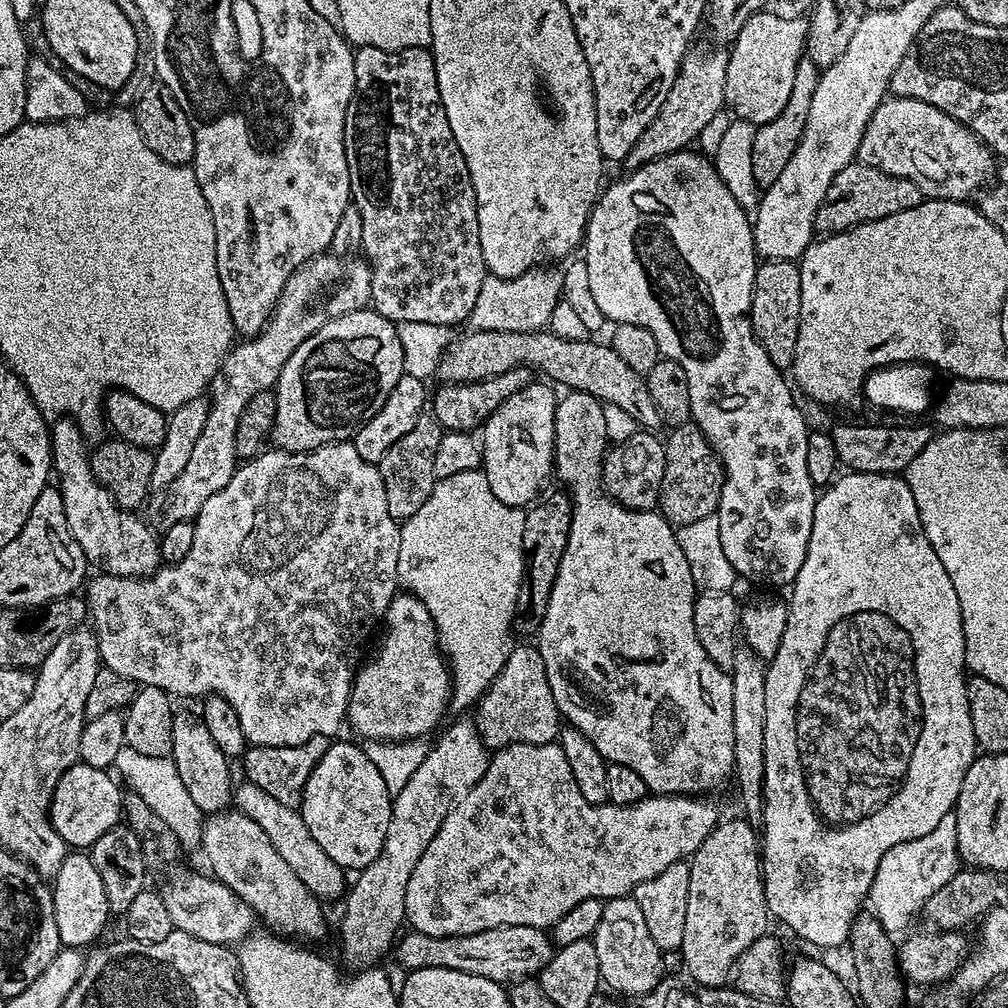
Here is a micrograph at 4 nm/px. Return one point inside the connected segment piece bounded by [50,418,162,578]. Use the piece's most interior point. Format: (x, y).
(115, 539)

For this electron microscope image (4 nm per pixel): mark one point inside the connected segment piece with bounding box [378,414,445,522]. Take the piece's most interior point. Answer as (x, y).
(407, 470)

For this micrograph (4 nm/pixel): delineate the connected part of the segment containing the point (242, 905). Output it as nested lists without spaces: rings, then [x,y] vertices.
[[[176,872],[164,885],[159,885],[158,891],[162,902],[166,902],[166,912],[170,914],[173,929],[190,934],[194,938],[202,938],[202,942],[214,942],[225,946],[239,945],[240,941],[253,931],[252,923],[257,923],[258,920],[250,906],[246,906],[246,902],[242,902],[238,894],[234,894],[234,890],[230,890],[222,881],[208,874],[203,876],[200,872]]]

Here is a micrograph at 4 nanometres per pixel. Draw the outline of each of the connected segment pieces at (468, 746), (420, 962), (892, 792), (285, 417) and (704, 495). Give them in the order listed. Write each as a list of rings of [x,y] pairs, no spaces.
[[[471,719],[456,720],[446,728],[444,736],[435,737],[436,745],[429,747],[422,766],[414,770],[410,782],[394,793],[390,830],[386,830],[382,854],[370,866],[359,869],[356,885],[353,883],[347,889],[344,917],[340,920],[339,963],[345,969],[377,967],[387,950],[389,953],[401,931],[400,924],[405,923],[406,886],[410,883],[410,874],[414,874],[414,866],[418,866],[418,858],[426,854],[426,846],[430,846],[434,834],[438,834],[438,826],[442,826],[456,801],[486,774],[490,752],[480,740],[475,723]]]
[[[498,926],[494,930],[482,930],[478,934],[457,936],[431,936],[408,930],[399,937],[394,948],[396,960],[404,970],[462,970],[466,974],[490,978],[501,986],[511,986],[518,980],[535,977],[548,965],[553,951],[551,935],[545,929],[534,926]]]
[[[854,471],[844,475],[848,476],[833,479],[817,495],[806,558],[796,580],[790,585],[792,596],[786,634],[782,634],[782,646],[778,646],[778,654],[774,654],[766,668],[766,770],[762,805],[764,893],[769,913],[775,919],[777,916],[794,935],[801,936],[816,948],[848,944],[848,933],[856,917],[861,915],[860,903],[863,900],[865,903],[872,891],[882,854],[886,854],[890,846],[930,834],[942,818],[949,816],[955,809],[966,770],[970,770],[978,755],[968,701],[962,606],[958,606],[958,593],[954,591],[954,582],[950,582],[950,574],[946,574],[946,566],[942,566],[942,558],[934,554],[934,546],[930,546],[930,538],[926,538],[914,494],[910,494],[910,486],[899,475]]]
[[[368,306],[328,320],[326,326],[310,334],[282,366],[274,389],[276,409],[271,443],[282,452],[313,452],[327,444],[339,444],[355,437],[356,431],[382,410],[386,398],[390,398],[390,390],[398,386],[398,378],[403,376],[402,342],[398,342],[393,321]]]
[[[696,423],[677,424],[669,432],[670,436],[664,440],[666,470],[658,508],[664,519],[673,526],[698,522],[698,518],[706,518],[717,511],[724,485],[723,464]]]

